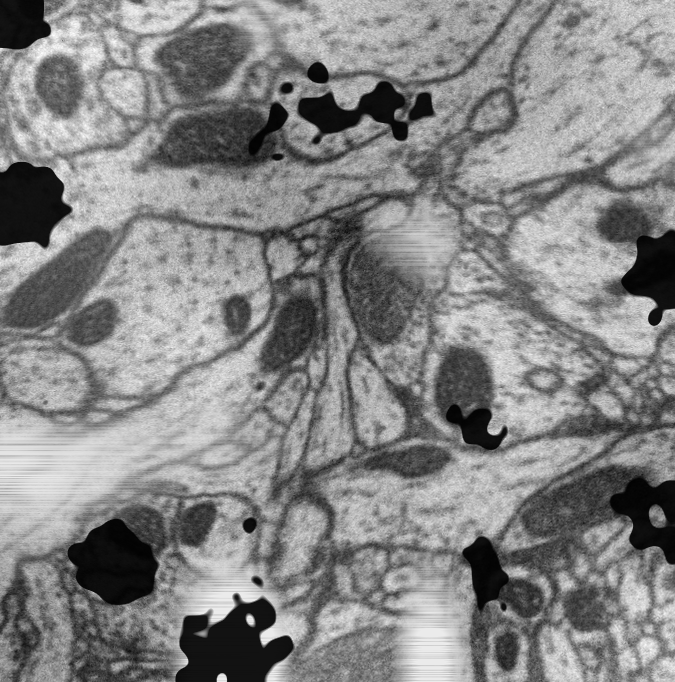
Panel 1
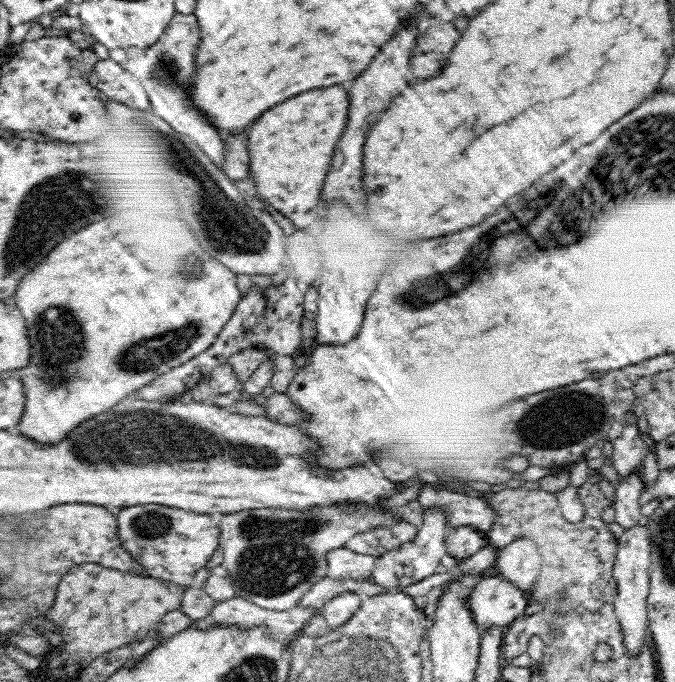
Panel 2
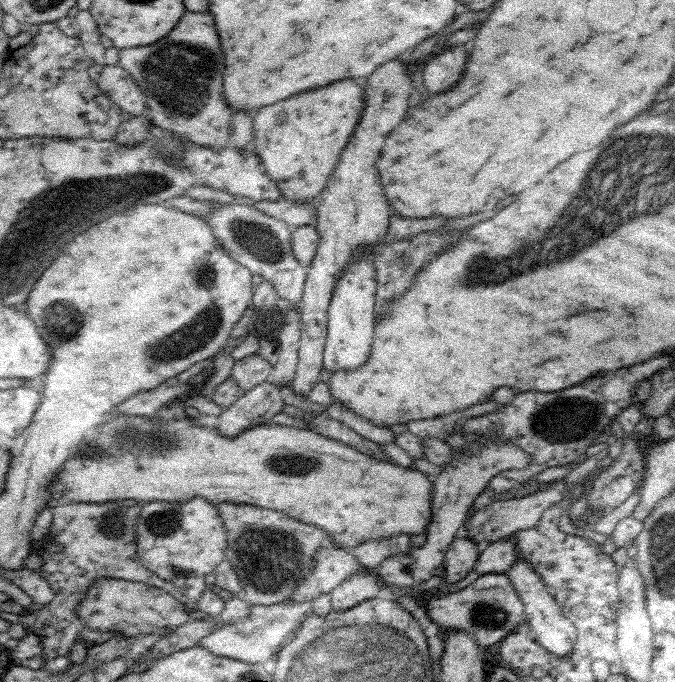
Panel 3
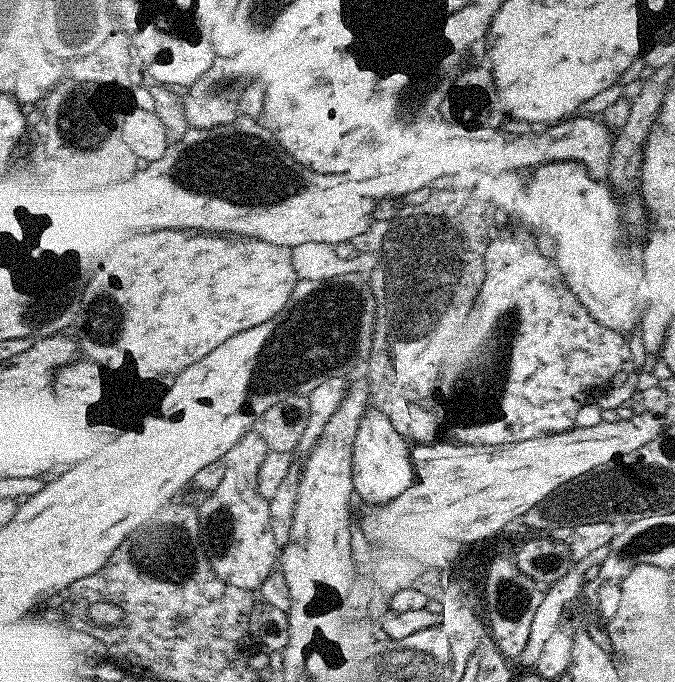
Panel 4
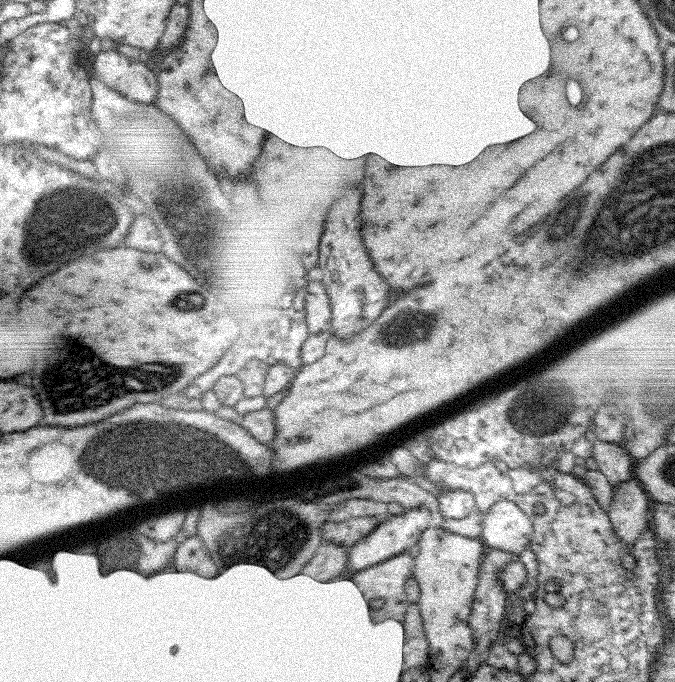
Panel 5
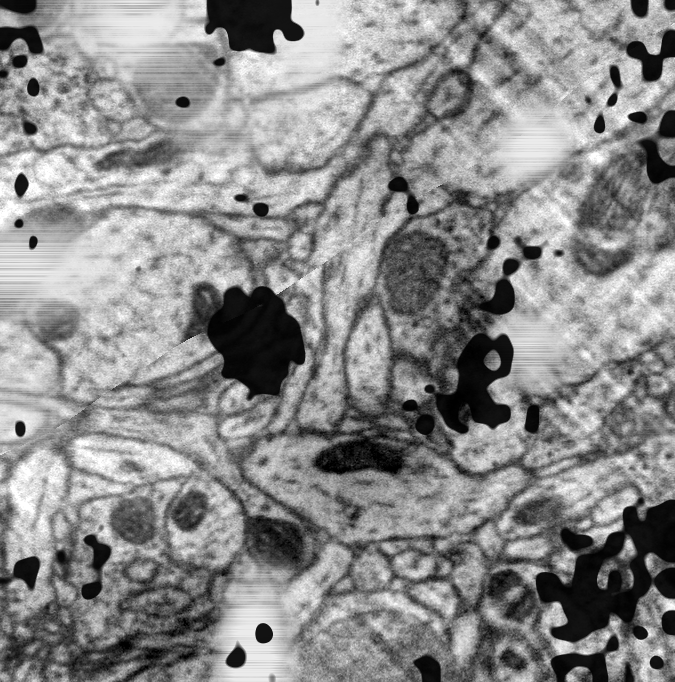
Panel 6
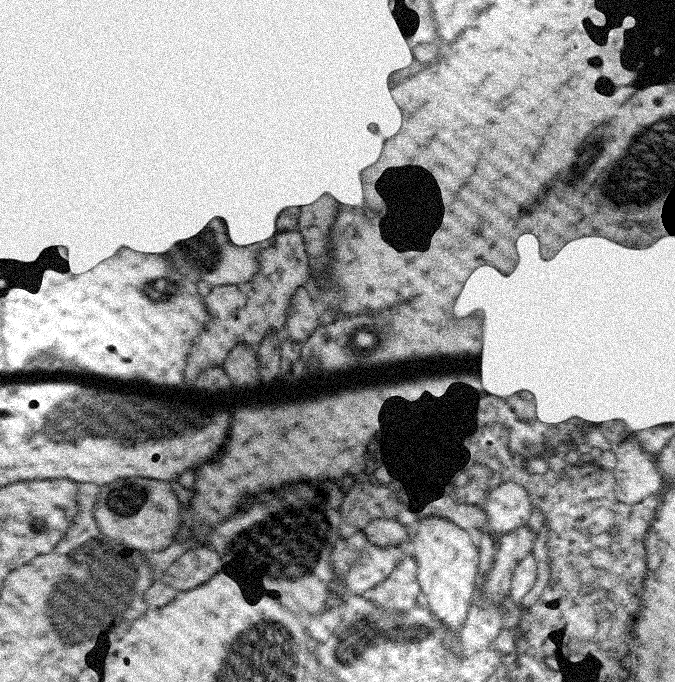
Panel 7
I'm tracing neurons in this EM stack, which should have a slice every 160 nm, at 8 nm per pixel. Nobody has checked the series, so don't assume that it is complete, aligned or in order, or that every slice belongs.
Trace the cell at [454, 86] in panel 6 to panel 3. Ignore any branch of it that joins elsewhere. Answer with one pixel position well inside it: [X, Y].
[442, 74]

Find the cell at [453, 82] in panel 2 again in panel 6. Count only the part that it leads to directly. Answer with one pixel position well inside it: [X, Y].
[572, 61]

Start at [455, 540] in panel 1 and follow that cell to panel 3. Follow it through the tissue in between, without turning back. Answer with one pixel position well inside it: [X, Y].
[356, 499]

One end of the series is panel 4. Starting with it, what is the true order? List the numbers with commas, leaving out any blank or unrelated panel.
4, 1, 6, 3, 2, 5, 7

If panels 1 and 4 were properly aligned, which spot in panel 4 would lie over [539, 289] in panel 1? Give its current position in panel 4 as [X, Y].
[548, 276]

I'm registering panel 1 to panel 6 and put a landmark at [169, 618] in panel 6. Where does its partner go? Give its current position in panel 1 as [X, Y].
[165, 628]

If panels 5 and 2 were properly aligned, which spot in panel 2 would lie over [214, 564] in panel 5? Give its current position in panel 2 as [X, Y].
[228, 586]

